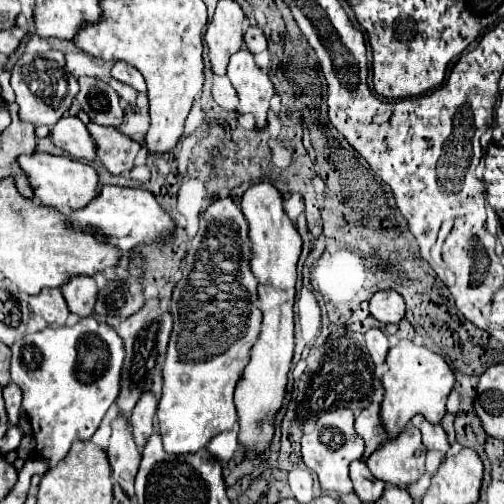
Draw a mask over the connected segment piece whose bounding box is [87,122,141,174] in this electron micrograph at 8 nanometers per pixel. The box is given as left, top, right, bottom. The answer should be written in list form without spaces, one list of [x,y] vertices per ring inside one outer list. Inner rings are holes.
[[[93,122],[87,124],[87,130],[93,142],[97,142],[97,160],[111,174],[127,174],[133,168],[135,156],[141,150],[135,140],[123,136],[117,128],[105,128]]]

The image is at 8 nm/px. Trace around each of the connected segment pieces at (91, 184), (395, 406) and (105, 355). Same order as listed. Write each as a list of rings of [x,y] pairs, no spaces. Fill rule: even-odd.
[[[35,152],[33,156],[19,156],[17,162],[25,170],[25,174],[29,176],[29,182],[35,190],[35,196],[47,206],[53,206],[53,208],[59,208],[59,210],[81,210],[93,198],[97,198],[97,194],[101,190],[97,172],[81,160]]]
[[[399,340],[397,346],[393,346],[387,354],[387,366],[389,370],[381,380],[385,388],[381,402],[381,426],[385,428],[389,440],[397,438],[415,414],[423,414],[431,424],[439,424],[445,414],[447,396],[455,384],[449,364],[425,346],[417,346],[411,340]]]
[[[93,316],[81,318],[73,326],[49,326],[41,332],[27,334],[25,338],[17,340],[11,348],[11,380],[25,392],[23,398],[23,410],[31,422],[33,438],[37,444],[37,454],[45,458],[47,468],[53,468],[65,454],[69,452],[71,444],[75,440],[89,440],[95,430],[99,428],[103,416],[113,406],[117,394],[119,394],[119,382],[121,382],[121,366],[123,366],[123,340],[119,334],[103,324],[97,324]]]

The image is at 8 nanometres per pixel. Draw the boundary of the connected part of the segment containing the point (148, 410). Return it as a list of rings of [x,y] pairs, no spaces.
[[[143,394],[141,400],[137,402],[137,406],[133,408],[133,414],[129,418],[131,422],[131,432],[133,432],[133,440],[139,448],[145,446],[145,442],[149,440],[149,436],[155,432],[155,410],[157,410],[157,402],[159,398],[153,394]]]

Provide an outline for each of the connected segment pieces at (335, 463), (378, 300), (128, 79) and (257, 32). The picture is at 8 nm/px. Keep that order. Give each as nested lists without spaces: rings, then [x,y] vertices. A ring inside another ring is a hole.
[[[337,408],[321,414],[321,418],[315,422],[315,428],[309,434],[303,434],[301,438],[303,462],[309,470],[313,470],[319,476],[321,490],[339,494],[353,492],[353,484],[349,478],[349,464],[361,458],[363,450],[365,444],[361,438],[357,438],[357,432],[353,428],[353,412],[349,408]]]
[[[395,290],[377,292],[369,300],[369,312],[383,324],[397,324],[405,316],[405,302]]]
[[[115,62],[115,66],[111,68],[111,76],[123,84],[129,84],[137,92],[145,92],[145,80],[141,78],[141,72],[125,62]]]
[[[249,26],[249,28],[245,30],[245,46],[247,46],[247,50],[251,50],[253,54],[263,52],[263,50],[267,48],[267,38],[265,38],[263,30],[257,28],[257,26]]]

